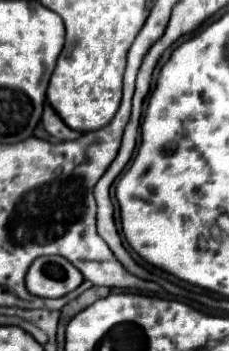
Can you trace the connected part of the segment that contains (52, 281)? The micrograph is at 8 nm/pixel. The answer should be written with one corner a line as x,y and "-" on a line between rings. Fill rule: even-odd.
37,257
25,277
27,289
39,297
63,297
83,283
83,275
63,257

